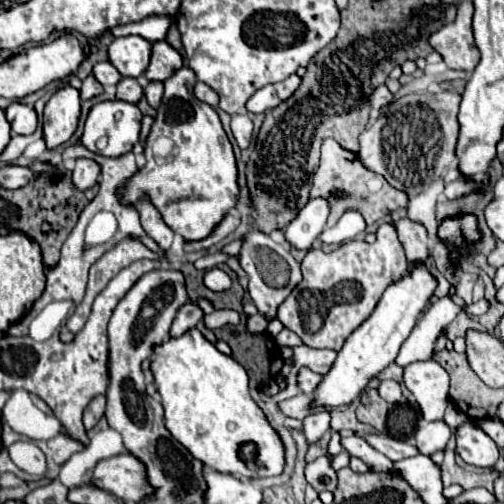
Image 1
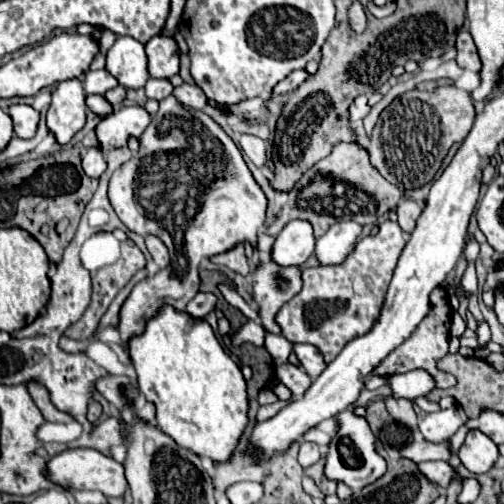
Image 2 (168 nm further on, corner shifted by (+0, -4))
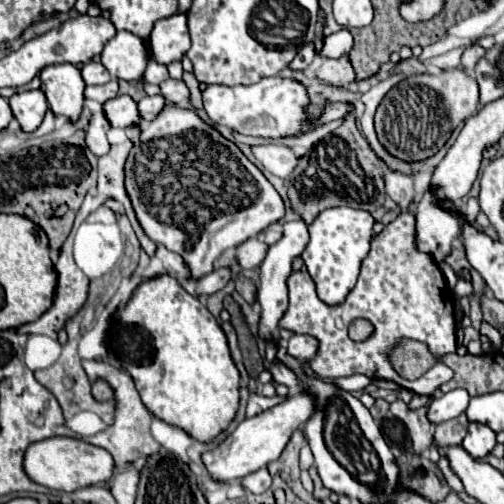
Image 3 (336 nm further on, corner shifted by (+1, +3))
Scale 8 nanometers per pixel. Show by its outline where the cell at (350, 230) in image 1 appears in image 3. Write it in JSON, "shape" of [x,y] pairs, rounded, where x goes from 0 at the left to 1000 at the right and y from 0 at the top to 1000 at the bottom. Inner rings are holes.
{"shape":[[[651,413],[647,421],[635,421],[619,437],[619,444],[611,444],[615,480],[607,484],[599,512],[615,552],[623,556],[627,583],[639,599],[663,607],[687,595],[687,587],[694,583],[710,556],[714,524],[734,500],[742,444],[746,437],[738,433],[734,421],[706,413]]]}

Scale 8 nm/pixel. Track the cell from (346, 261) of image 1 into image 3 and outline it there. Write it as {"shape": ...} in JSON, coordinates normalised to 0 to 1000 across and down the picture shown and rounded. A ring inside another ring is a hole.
{"shape":[[[794,425],[782,440],[762,448],[750,468],[742,468],[738,492],[718,520],[710,563],[690,583],[683,603],[651,607],[635,599],[623,560],[607,536],[579,540],[567,563],[575,607],[556,635],[556,651],[591,663],[615,663],[631,675],[631,698],[611,718],[627,746],[677,750],[722,742],[738,754],[778,754],[798,770],[845,786],[857,786],[881,758],[897,750],[897,734],[877,718],[877,706],[905,698],[901,587],[865,516],[821,492],[821,425]],[[706,631],[722,631],[746,651],[746,659],[726,679],[702,679],[690,667],[690,647]],[[798,671],[841,679],[865,710],[865,722],[821,758],[790,746],[766,710],[770,694]]]}

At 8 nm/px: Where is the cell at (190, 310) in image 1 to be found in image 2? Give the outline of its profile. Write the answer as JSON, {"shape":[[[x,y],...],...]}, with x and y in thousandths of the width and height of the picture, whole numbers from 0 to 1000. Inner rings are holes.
{"shape":[[[391,581],[375,601],[371,601],[371,621],[383,633],[403,633],[411,621],[419,621],[427,613],[427,585],[423,581]]]}

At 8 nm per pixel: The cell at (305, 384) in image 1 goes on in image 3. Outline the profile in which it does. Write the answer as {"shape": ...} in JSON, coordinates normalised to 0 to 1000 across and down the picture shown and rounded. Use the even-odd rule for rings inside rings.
{"shape":[[[544,722],[544,726],[536,726],[536,742],[540,742],[540,754],[548,758],[548,762],[563,762],[563,766],[571,766],[571,770],[583,770],[591,758],[587,758],[587,746],[567,730],[567,726],[560,726],[560,722]]]}

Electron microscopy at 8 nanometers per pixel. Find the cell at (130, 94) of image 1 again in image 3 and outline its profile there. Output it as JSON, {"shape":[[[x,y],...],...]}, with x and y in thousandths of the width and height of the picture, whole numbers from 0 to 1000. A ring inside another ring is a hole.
{"shape":[[[218,159],[198,171],[171,171],[171,179],[167,179],[167,190],[175,198],[198,202],[198,206],[206,206],[210,198],[222,198],[230,187],[234,187],[234,159]]]}

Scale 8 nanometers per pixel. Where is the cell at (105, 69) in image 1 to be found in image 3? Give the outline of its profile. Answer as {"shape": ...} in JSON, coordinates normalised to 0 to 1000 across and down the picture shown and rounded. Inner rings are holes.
{"shape":[[[183,119],[163,131],[163,155],[171,167],[210,167],[218,159],[218,147],[198,123]]]}

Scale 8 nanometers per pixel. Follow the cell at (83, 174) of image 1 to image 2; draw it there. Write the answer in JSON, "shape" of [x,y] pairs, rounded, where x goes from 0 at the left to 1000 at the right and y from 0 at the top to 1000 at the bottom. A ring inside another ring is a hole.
{"shape":[[[196,292],[165,296],[165,304],[161,304],[161,323],[165,323],[165,339],[169,339],[173,347],[181,347],[185,355],[196,355],[196,347],[212,335],[208,312],[204,312],[204,304],[196,300]]]}

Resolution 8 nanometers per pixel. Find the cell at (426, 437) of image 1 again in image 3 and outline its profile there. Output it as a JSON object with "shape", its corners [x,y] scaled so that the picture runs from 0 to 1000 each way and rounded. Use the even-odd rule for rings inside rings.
{"shape":[[[905,770],[897,778],[877,782],[873,790],[861,790],[849,806],[849,833],[857,841],[873,841],[885,833],[897,833],[905,825],[913,825],[917,817],[925,817],[929,810],[929,778],[917,770]]]}

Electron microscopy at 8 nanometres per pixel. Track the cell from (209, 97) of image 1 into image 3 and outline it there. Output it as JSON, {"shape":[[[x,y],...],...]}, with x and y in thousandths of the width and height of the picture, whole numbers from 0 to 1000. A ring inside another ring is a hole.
{"shape":[[[345,155],[325,159],[317,167],[317,183],[333,202],[341,202],[349,210],[369,210],[373,206],[373,187],[377,183],[373,183],[373,175],[361,159],[345,159]]]}

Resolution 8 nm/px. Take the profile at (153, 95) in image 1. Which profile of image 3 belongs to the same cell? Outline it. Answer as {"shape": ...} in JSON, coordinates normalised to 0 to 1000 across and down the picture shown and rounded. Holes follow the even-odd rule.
{"shape":[[[298,119],[290,143],[286,143],[286,159],[298,167],[317,167],[333,155],[333,139],[325,127],[313,127],[310,119]]]}

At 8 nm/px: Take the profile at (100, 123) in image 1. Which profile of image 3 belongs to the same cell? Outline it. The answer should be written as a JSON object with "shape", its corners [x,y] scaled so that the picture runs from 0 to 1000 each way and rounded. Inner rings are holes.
{"shape":[[[286,190],[278,202],[274,202],[274,218],[278,218],[278,230],[286,238],[306,238],[313,230],[313,222],[321,222],[321,214],[329,210],[329,194],[325,190]]]}

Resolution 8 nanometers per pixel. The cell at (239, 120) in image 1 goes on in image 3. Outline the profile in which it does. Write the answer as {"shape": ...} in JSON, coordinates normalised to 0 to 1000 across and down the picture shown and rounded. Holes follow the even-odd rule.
{"shape":[[[552,286],[508,290],[500,294],[500,302],[512,313],[512,321],[552,353],[571,353],[579,337],[591,329],[591,313],[567,290],[552,290]]]}

